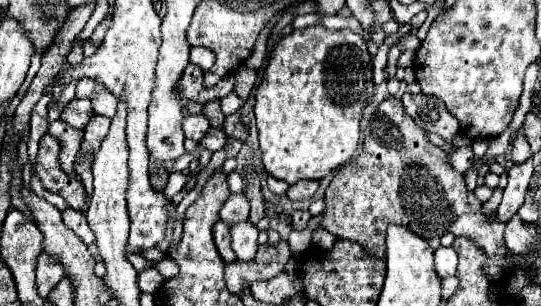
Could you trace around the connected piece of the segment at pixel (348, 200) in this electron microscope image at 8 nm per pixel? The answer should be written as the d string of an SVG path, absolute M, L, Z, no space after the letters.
M388 96L374 110L364 130L360 156L354 158L348 166L342 166L336 172L334 180L330 182L326 190L326 208L324 208L324 218L320 226L332 232L336 238L362 244L362 248L368 250L374 258L384 260L386 258L384 240L386 240L388 224L402 224L410 228L412 232L416 232L418 236L424 236L426 240L440 238L446 232L452 232L454 236L472 238L480 248L484 248L486 254L502 254L502 256L508 254L508 248L504 242L506 222L500 222L494 216L482 214L482 204L472 192L466 190L464 176L448 164L446 154L430 142L428 134L422 128L418 128L410 116L404 114L400 100L396 100L394 96Z

